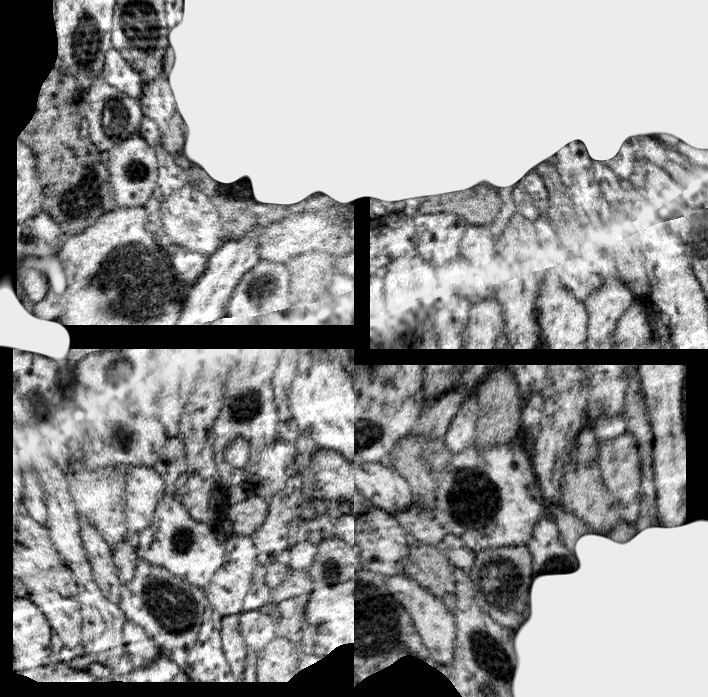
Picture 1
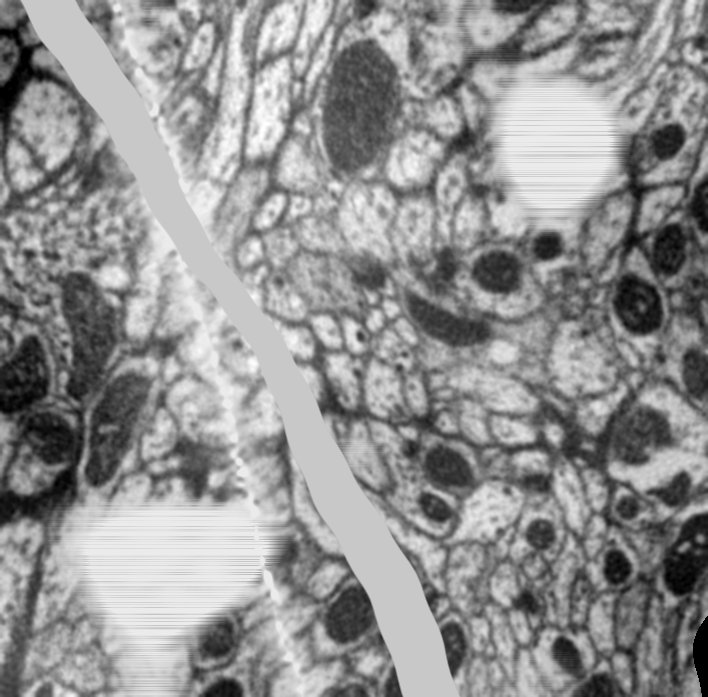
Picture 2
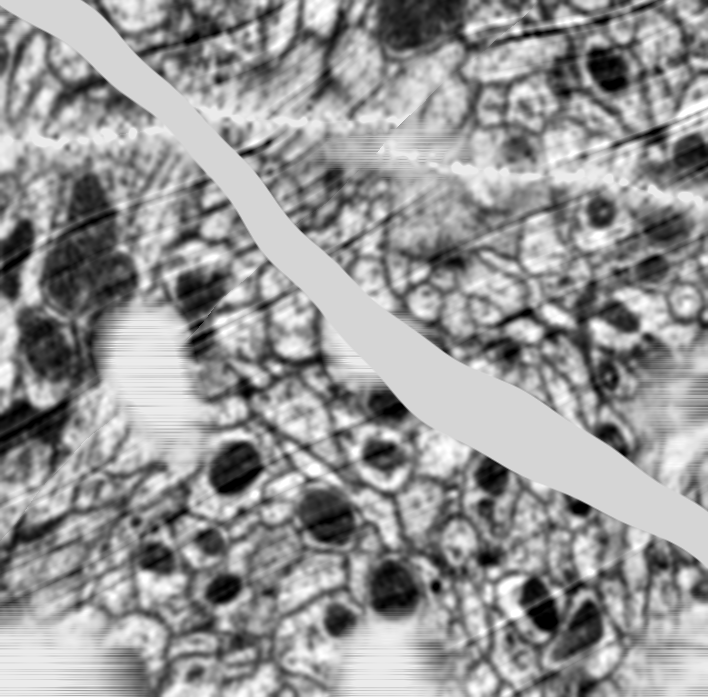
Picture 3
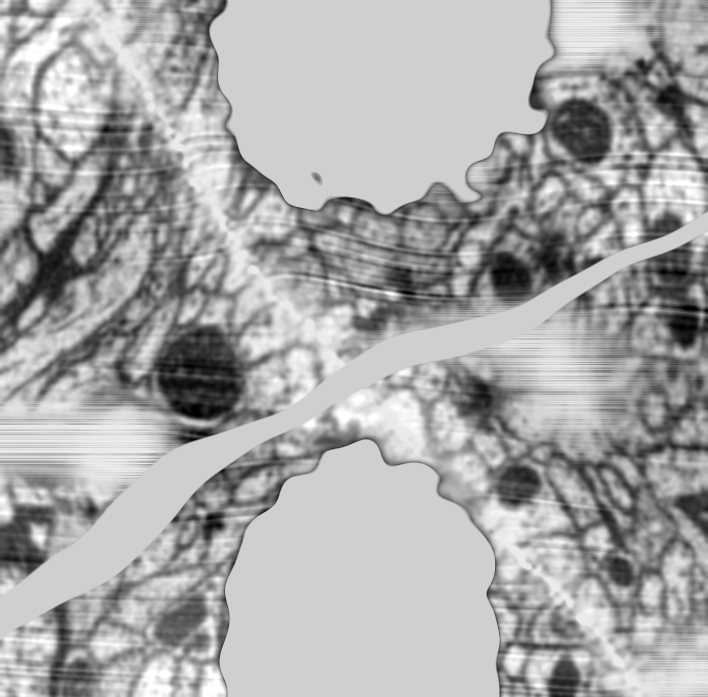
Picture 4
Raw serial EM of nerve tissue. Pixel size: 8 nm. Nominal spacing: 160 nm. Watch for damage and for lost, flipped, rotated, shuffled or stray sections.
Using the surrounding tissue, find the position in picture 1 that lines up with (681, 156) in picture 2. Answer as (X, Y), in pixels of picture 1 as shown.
(128, 35)

